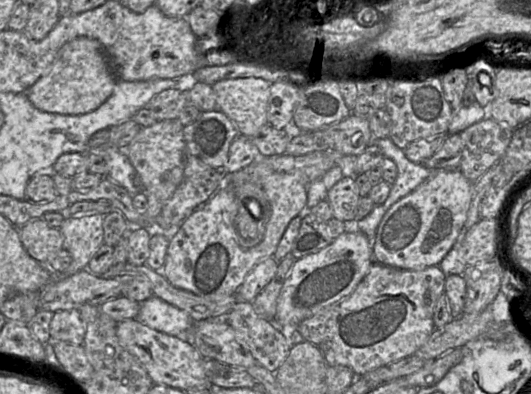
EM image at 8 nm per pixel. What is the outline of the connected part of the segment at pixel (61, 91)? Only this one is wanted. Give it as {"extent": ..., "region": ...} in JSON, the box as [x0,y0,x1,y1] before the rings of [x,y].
{"extent":[25,36,118,115],"region":[[[81,36],[61,48],[52,65],[25,93],[41,111],[79,115],[103,104],[113,93],[118,81],[102,45],[95,39]]]}

